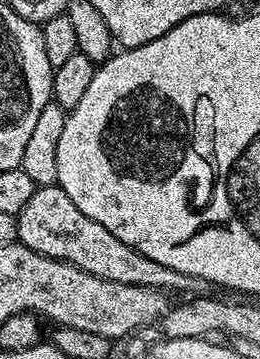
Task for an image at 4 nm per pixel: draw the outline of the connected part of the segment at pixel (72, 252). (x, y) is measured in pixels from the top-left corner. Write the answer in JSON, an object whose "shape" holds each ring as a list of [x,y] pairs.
{"shape":[[[58,184],[36,187],[33,198],[25,202],[25,210],[19,212],[17,221],[18,243],[29,246],[29,250],[37,250],[37,254],[69,262],[97,278],[105,278],[109,282],[125,282],[129,286],[157,288],[168,293],[199,294],[204,291],[205,282],[200,276],[181,274],[177,270],[169,270],[169,266],[161,266],[161,262],[153,262],[153,258],[145,258],[145,254],[133,250],[133,246],[125,246],[121,238],[109,234],[101,222],[85,218],[85,214],[77,210],[73,198],[69,198],[69,194],[65,194],[65,190]]]}

